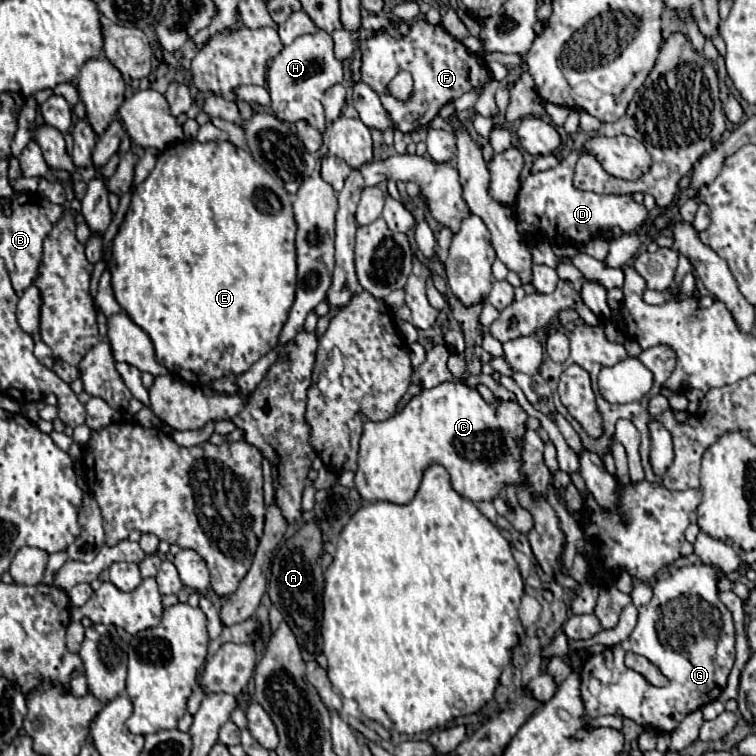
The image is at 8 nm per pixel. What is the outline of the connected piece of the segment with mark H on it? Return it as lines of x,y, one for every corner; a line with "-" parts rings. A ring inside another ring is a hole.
327,32
305,34
291,46
285,46
269,64
267,88
271,94
271,108
279,120
307,120
319,132
325,132
325,112
317,98
317,84
321,88
343,82
343,64
333,56
333,40

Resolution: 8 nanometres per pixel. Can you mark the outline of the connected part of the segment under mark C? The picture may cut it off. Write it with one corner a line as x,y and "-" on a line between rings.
445,382
423,390
395,416
383,422
365,422
355,488
365,500
407,504
419,488
423,470
429,464
443,464
461,496
473,502
493,500
505,484
521,482
517,438
525,432
525,420
527,412
517,402
503,402
503,410
493,408
467,384

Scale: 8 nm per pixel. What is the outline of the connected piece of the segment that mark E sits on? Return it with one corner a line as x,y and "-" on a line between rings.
197,140
177,142
177,146
171,146
169,150
157,156
157,164
153,172
135,188
131,206
113,240
113,256
111,256
109,272
111,272
111,286
115,298
121,304
121,308
127,312
127,316
149,334
155,346
157,362
165,366
173,376
199,388
219,378
239,376
247,372
261,356
265,356
277,346
279,334
287,322
289,310
295,300
295,280
297,280
295,230
297,228
293,220
291,196
283,188
279,188
273,176
247,150
241,150
231,142
207,142
207,144
201,144

